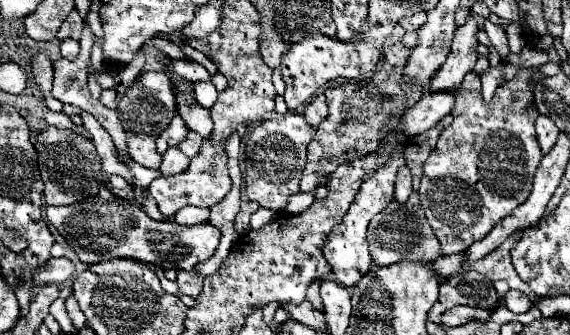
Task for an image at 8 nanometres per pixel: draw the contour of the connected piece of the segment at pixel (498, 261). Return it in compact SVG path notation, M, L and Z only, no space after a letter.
M517 230L513 232L497 250L493 250L491 254L487 254L487 258L481 258L479 262L475 262L475 268L479 274L491 278L491 280L507 280L509 288L515 288L515 290L521 290L523 294L527 294L531 302L537 300L537 295L531 292L531 288L515 274L515 268L511 264L511 258L509 258L509 250L519 242L519 238L523 236L523 230Z

